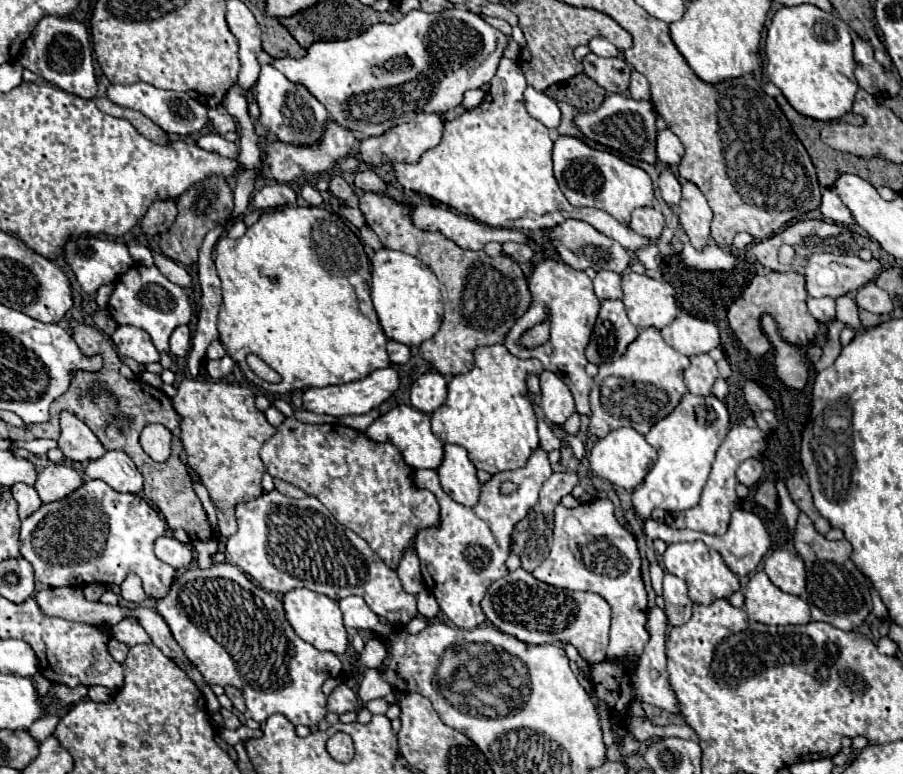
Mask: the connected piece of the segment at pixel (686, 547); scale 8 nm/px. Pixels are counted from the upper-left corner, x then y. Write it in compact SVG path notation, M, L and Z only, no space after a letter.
M696 540L696 542L680 542L680 544L668 544L664 556L662 556L662 562L666 566L666 572L686 580L688 584L688 596L692 602L698 602L698 604L710 604L712 600L716 598L730 598L730 594L738 592L740 590L740 582L738 582L738 576L732 574L728 570L728 566L724 564L722 556L708 548L702 540Z

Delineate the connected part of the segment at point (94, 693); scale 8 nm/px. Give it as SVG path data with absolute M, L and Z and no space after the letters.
M90 686L88 688L88 696L94 700L94 702L108 702L112 698L112 690L108 690L106 686Z

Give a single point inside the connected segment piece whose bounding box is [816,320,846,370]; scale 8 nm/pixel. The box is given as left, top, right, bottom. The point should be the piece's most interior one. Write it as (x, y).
(832, 349)

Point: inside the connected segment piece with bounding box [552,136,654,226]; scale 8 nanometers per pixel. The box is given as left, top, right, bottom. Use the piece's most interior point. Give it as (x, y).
(589, 178)

